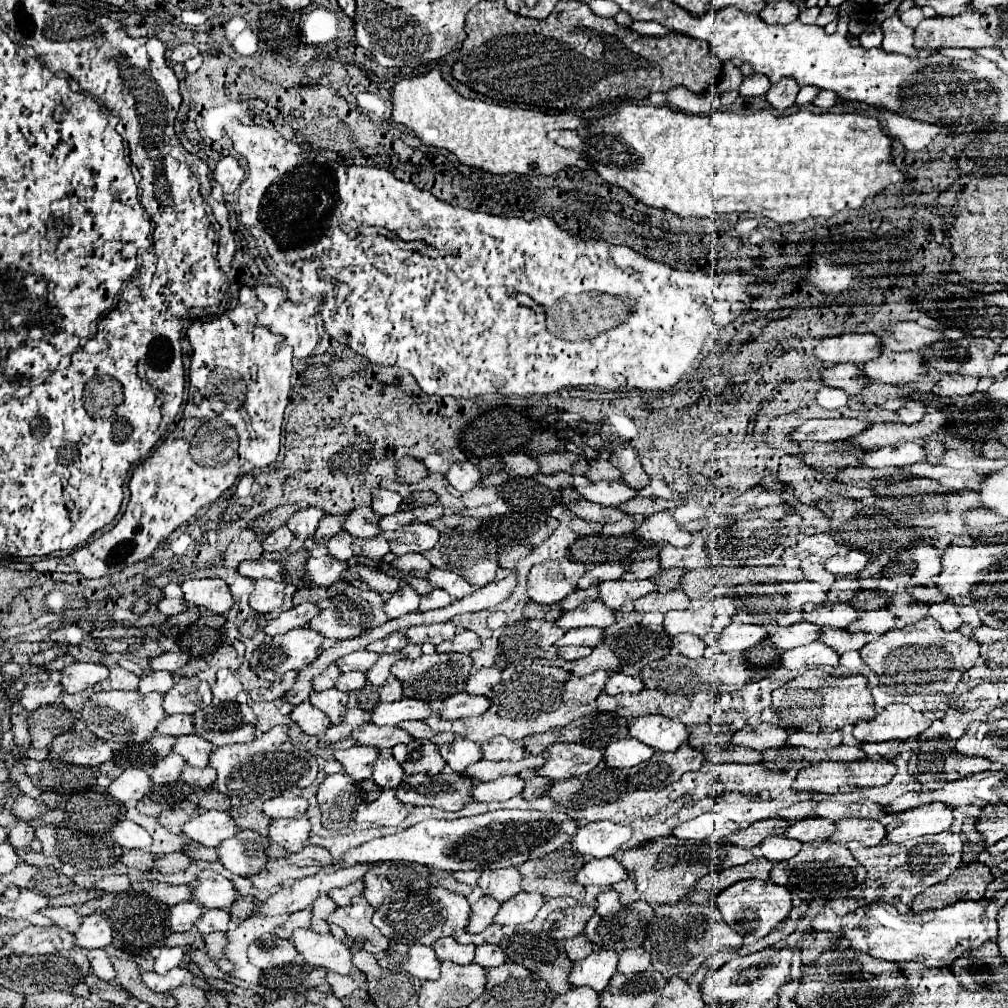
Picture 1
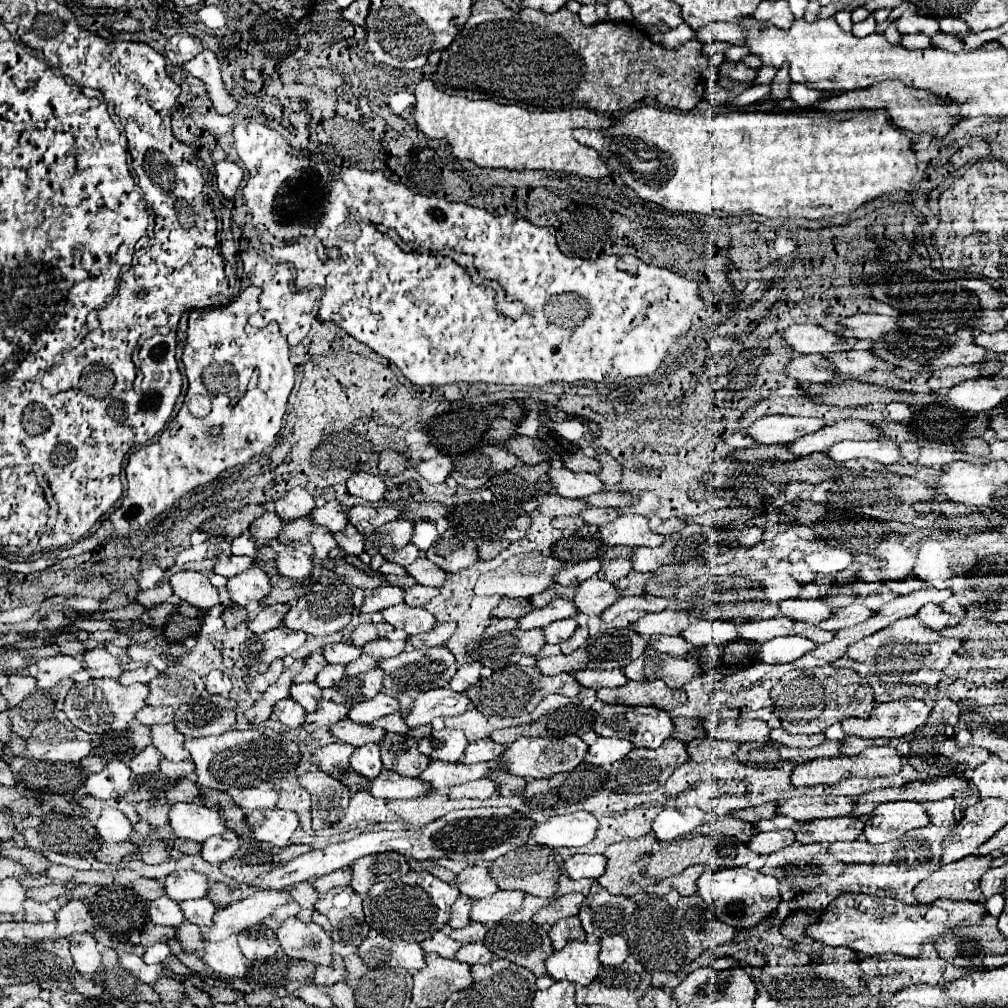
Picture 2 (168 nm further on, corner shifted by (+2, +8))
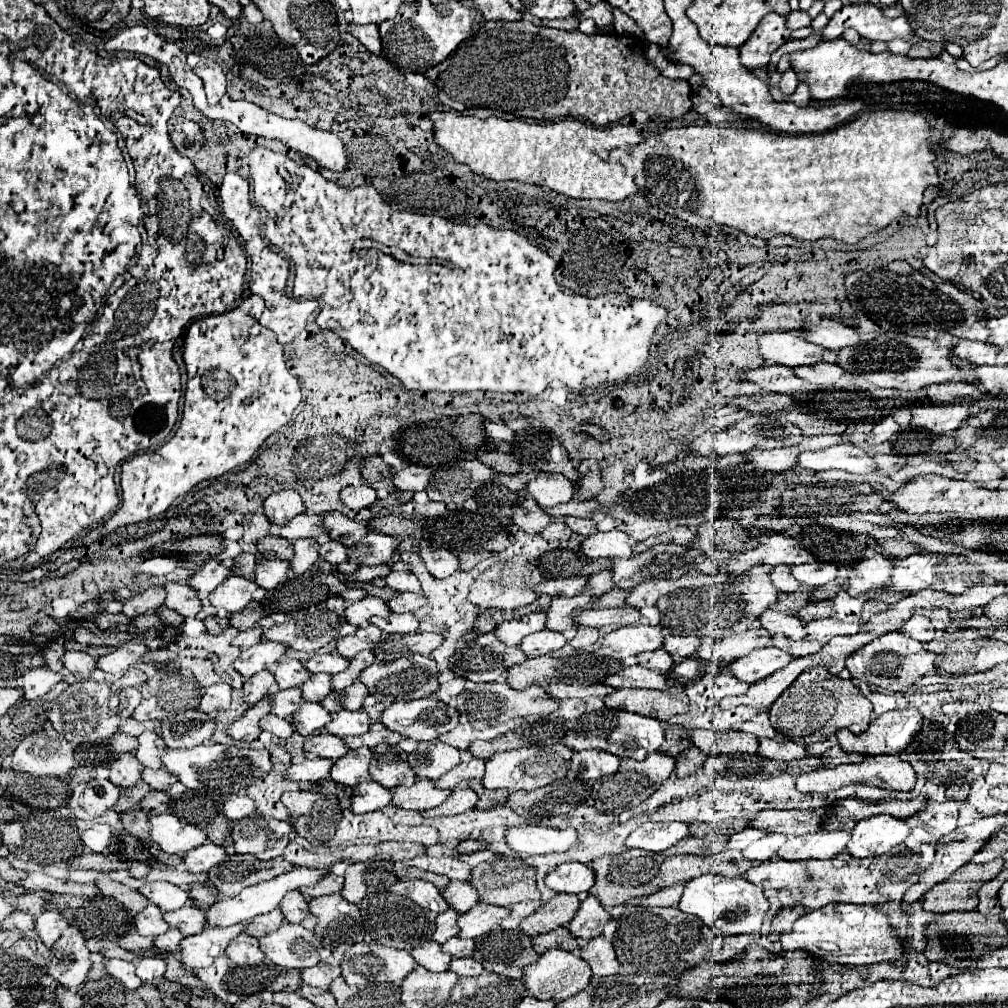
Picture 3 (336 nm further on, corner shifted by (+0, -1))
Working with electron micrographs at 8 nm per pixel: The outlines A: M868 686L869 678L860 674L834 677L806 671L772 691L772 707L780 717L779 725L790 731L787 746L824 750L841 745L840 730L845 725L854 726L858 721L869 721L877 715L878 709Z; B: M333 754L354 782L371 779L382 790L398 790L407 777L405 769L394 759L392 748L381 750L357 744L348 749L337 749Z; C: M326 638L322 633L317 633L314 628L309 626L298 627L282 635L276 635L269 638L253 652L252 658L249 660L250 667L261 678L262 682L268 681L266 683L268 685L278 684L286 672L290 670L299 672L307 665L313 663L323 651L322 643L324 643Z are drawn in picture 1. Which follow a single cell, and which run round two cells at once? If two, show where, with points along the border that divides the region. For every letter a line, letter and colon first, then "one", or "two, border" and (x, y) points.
A: two, border (839, 730), (809, 732), (807, 730), (792, 729), (790, 731)
B: two, border (380, 749), (377, 758), (373, 762), (371, 778)
C: one

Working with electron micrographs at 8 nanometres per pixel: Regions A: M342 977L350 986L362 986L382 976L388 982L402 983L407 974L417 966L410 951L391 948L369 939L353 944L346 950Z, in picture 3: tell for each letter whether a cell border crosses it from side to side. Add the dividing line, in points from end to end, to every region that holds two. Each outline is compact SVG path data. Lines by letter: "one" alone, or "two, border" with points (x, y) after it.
A: one

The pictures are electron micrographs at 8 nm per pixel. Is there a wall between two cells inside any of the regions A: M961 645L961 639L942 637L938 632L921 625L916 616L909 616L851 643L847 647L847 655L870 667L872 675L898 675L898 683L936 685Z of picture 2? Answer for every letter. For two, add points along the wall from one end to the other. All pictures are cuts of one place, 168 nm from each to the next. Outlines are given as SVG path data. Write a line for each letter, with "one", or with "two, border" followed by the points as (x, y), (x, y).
A: one

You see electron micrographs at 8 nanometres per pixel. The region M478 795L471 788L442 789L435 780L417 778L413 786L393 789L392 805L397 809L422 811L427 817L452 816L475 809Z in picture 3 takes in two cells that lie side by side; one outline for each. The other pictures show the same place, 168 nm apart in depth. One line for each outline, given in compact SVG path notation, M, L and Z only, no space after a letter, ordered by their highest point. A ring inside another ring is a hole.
M417 778L413 786L393 789L392 805L397 809L426 811L446 802L452 792L453 789L437 787L435 780Z
M456 787L452 794L449 794L446 802L435 806L435 808L430 808L430 810L422 811L422 814L427 817L460 815L463 812L475 809L476 803L478 803L478 795L471 788L462 790Z

